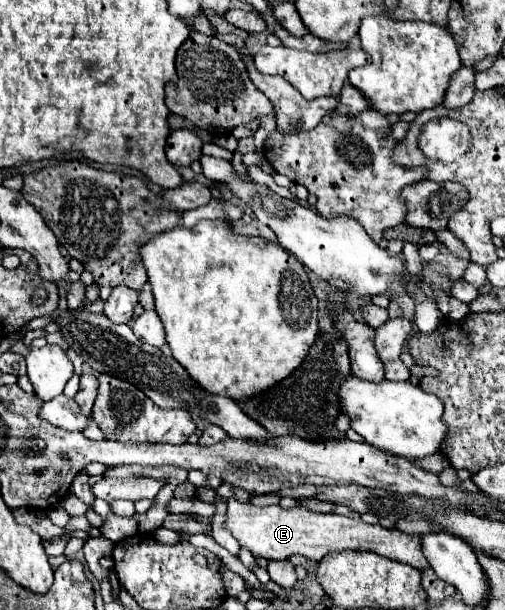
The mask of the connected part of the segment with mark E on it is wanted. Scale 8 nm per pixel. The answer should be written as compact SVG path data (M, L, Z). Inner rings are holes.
M236 499L228 501L226 513L226 529L234 535L240 547L248 549L254 557L264 557L268 561L274 559L288 559L292 555L304 555L310 561L320 561L330 551L376 551L388 559L408 563L416 569L426 569L428 561L420 551L420 537L406 535L398 529L384 529L382 525L368 525L362 519L350 519L336 513L324 515L304 507L282 509L280 505L258 507L252 503L240 503Z

